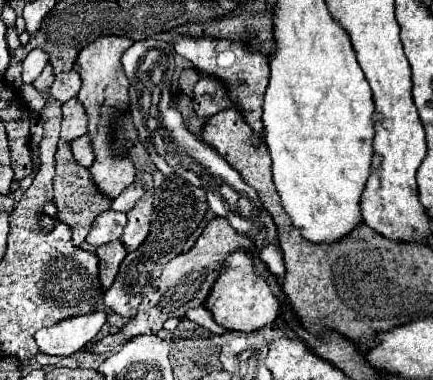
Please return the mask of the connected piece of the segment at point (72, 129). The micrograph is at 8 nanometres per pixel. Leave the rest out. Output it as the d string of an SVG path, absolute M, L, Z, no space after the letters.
M70 99L62 105L62 131L60 137L64 141L74 141L86 133L86 113L82 103L76 99Z

